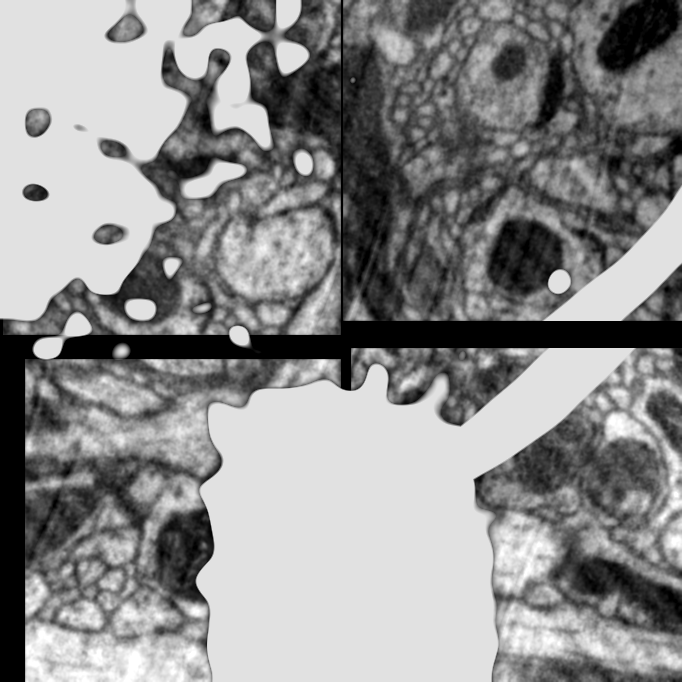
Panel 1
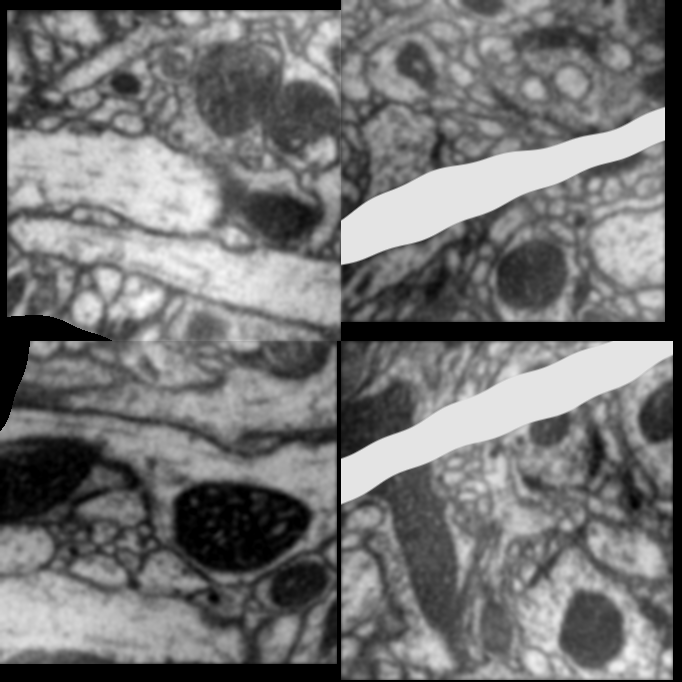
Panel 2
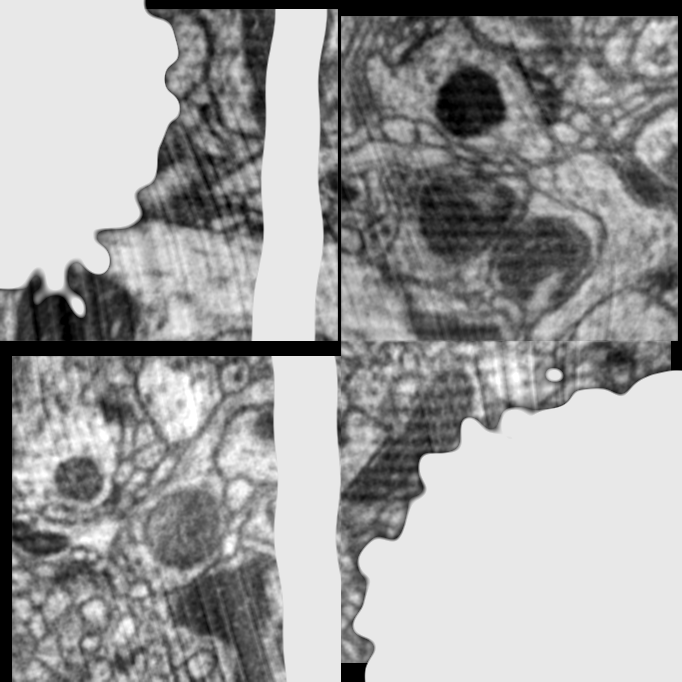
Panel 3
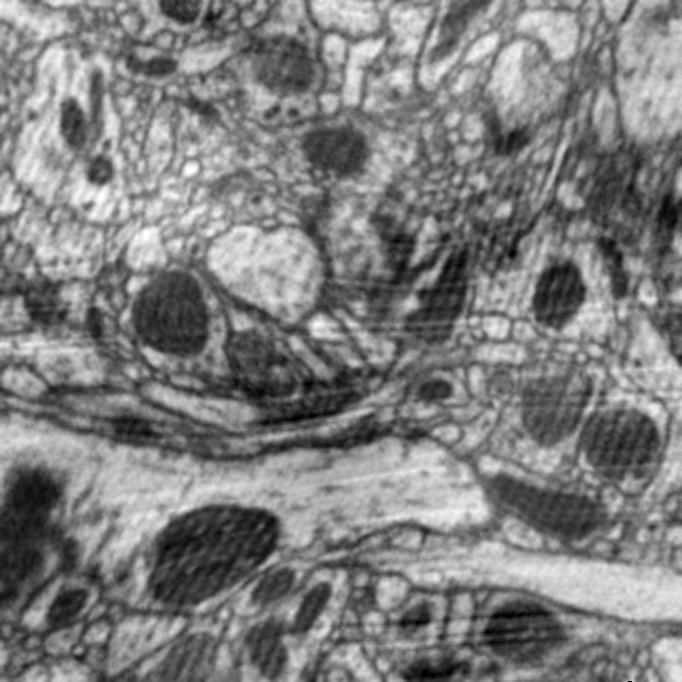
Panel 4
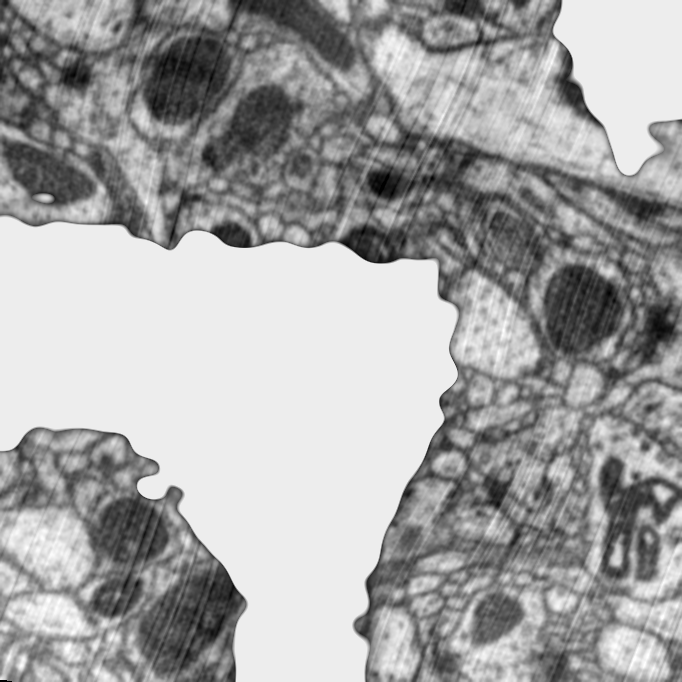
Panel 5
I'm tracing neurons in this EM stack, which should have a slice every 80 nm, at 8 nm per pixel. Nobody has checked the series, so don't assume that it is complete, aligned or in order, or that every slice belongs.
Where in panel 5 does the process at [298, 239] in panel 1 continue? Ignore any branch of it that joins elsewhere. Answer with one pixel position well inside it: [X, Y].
[482, 323]

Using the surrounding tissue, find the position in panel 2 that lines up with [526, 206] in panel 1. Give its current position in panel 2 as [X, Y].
[587, 572]

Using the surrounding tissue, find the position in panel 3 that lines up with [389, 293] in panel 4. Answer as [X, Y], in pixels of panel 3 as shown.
[248, 83]

